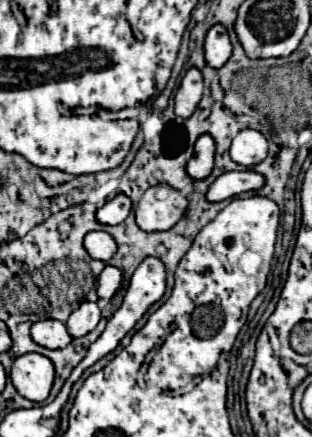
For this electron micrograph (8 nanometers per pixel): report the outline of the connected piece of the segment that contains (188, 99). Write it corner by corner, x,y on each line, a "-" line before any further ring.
196,67
188,69
188,73
184,75
184,79
180,83
180,89
174,97
178,117
186,119
194,113
194,109
198,107
198,103
202,99
202,87
204,87
204,79
202,79
200,69
196,69

